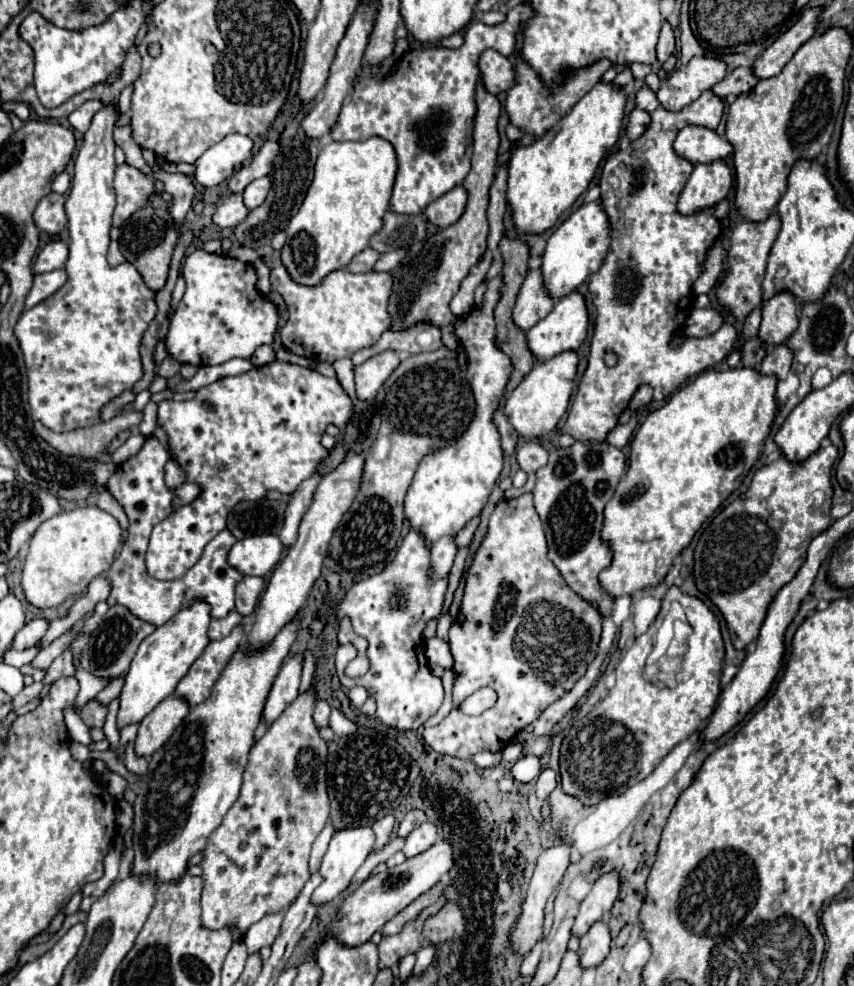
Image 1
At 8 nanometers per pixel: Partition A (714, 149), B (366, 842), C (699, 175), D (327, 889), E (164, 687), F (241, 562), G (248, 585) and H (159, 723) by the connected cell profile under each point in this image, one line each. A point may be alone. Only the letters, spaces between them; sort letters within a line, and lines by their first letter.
A
B D
C
E
F
G
H

